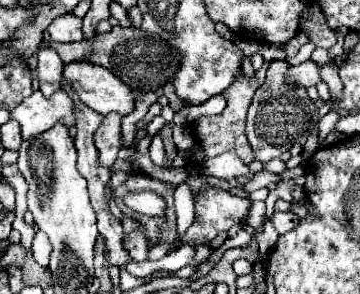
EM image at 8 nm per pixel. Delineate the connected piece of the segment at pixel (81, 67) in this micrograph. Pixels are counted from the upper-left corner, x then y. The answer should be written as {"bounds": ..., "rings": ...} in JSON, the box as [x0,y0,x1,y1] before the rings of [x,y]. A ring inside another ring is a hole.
{"bounds":[64,61,134,115],"rings":[[[74,61],[64,67],[64,77],[72,83],[80,101],[100,115],[128,115],[134,111],[132,89],[100,65]]]}

